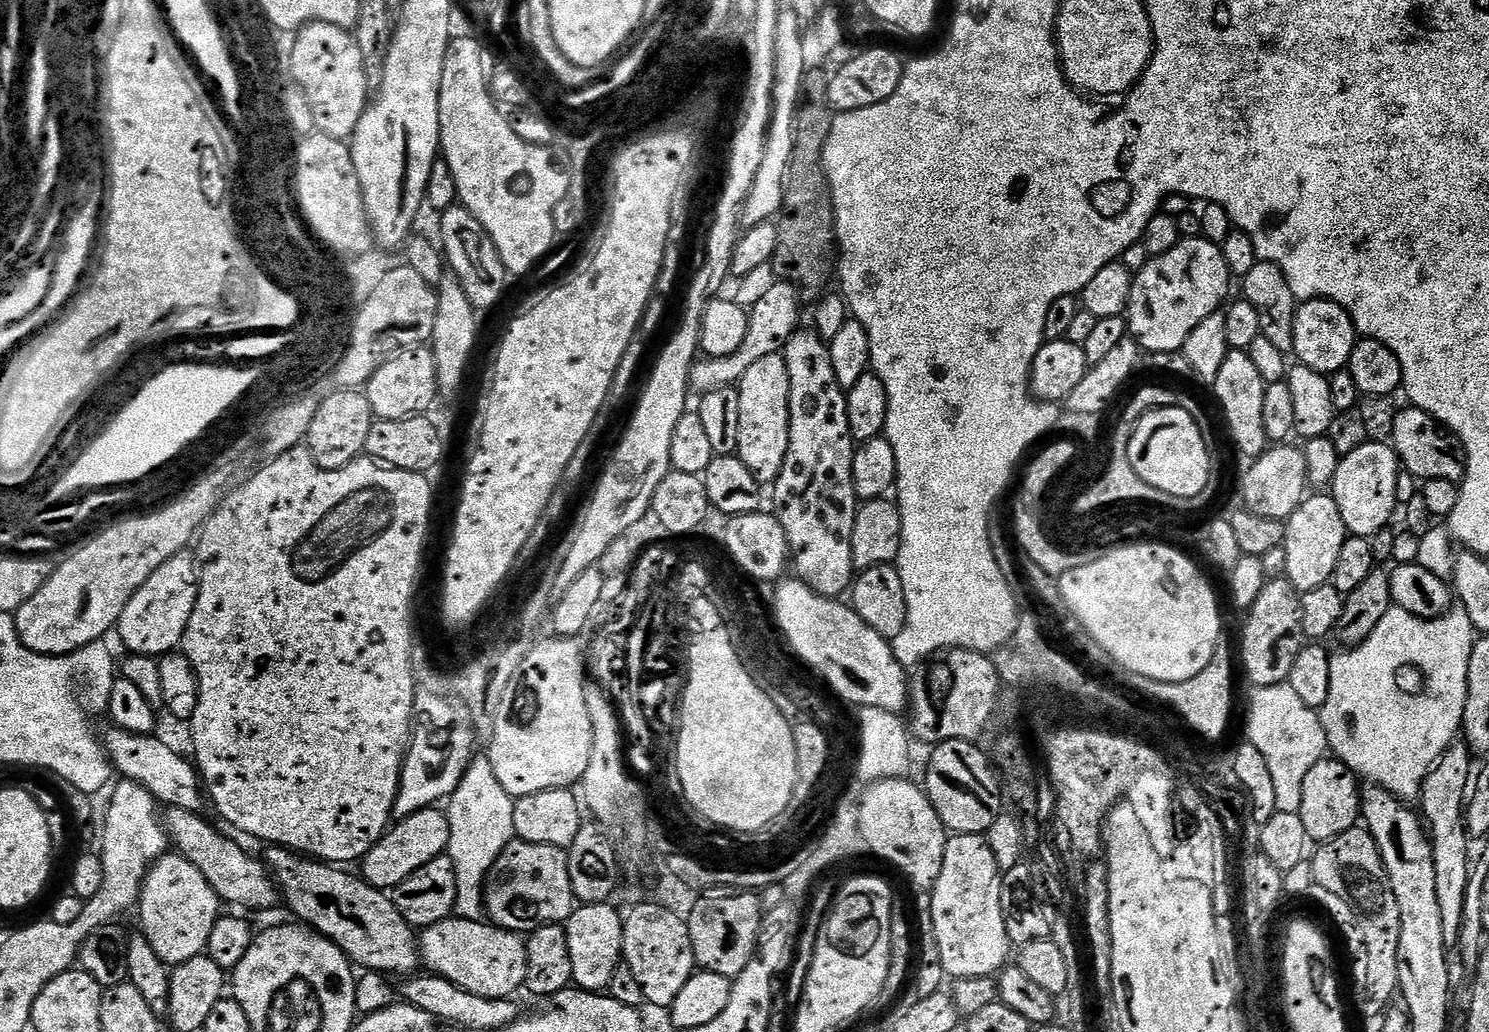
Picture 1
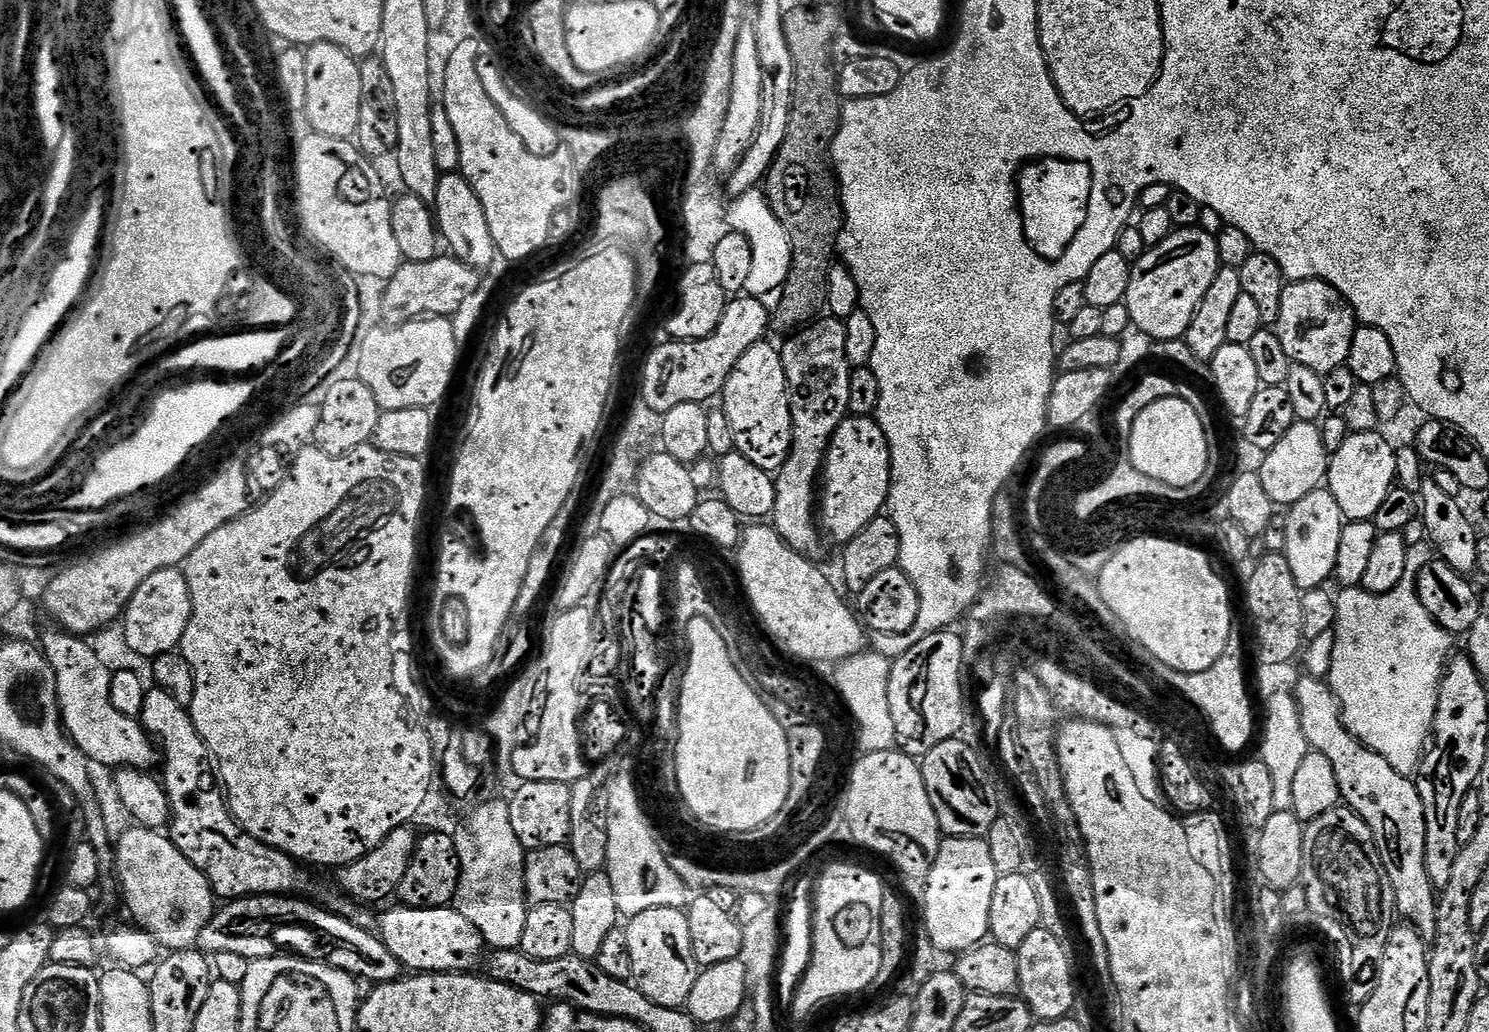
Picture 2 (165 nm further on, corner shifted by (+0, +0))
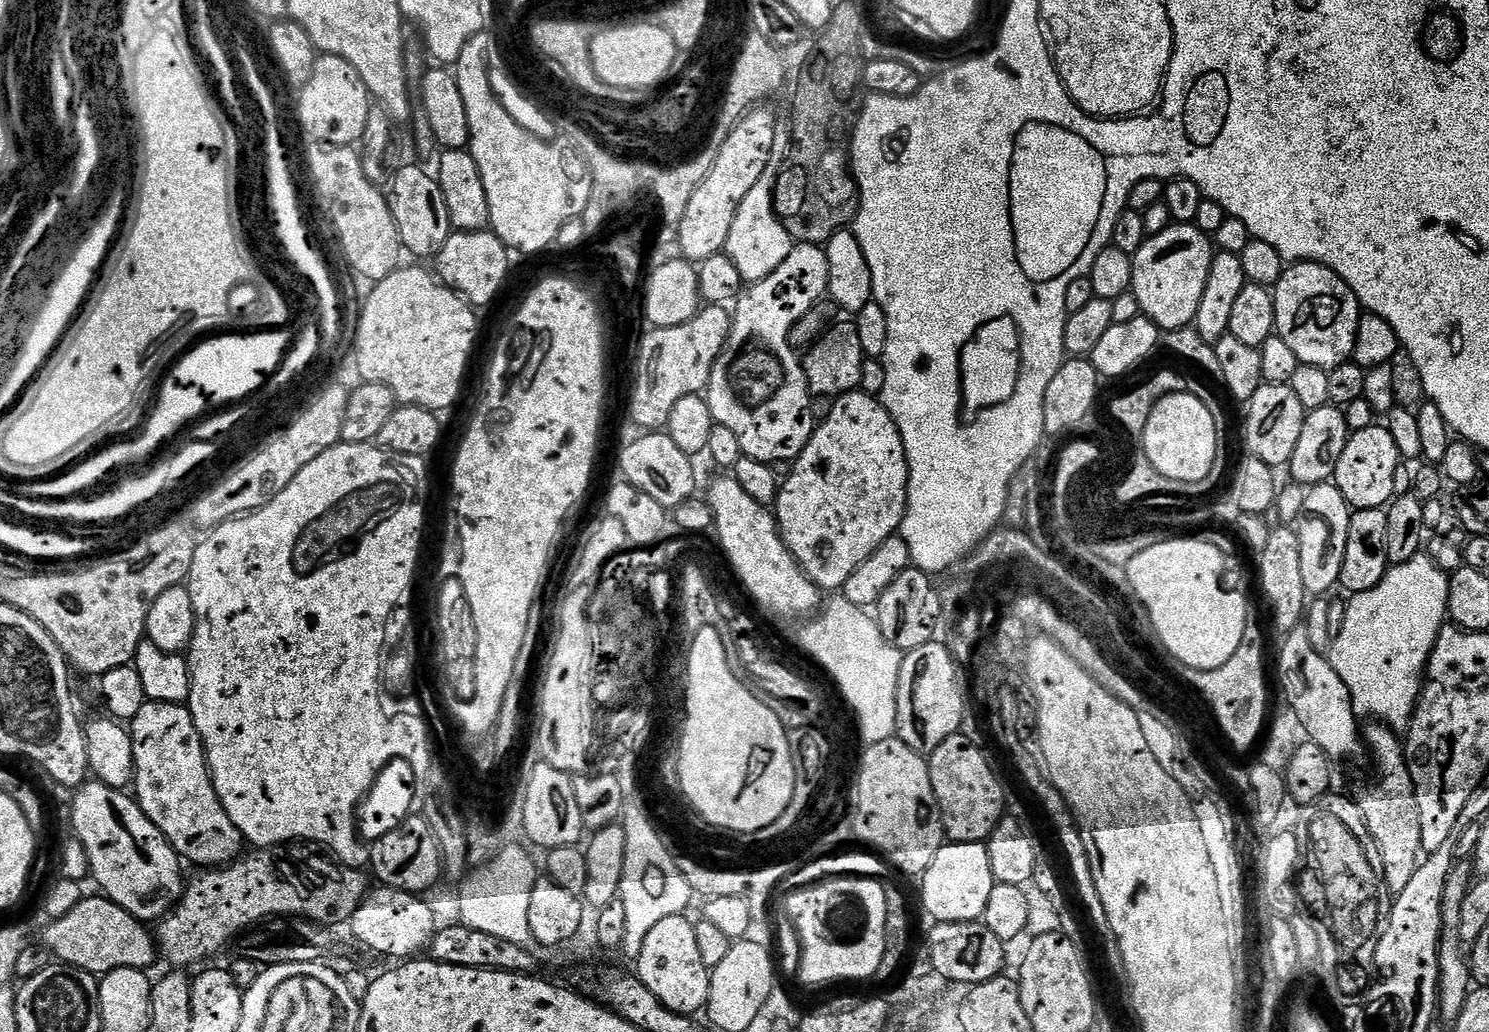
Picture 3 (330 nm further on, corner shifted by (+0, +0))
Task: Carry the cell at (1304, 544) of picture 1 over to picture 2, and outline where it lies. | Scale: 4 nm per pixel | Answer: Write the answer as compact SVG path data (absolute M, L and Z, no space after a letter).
M1327 487L1314 489L1306 498L1287 509L1288 520L1283 521L1286 530L1286 546L1283 553L1290 562L1290 571L1294 573L1294 582L1301 590L1323 588L1333 579L1338 562L1338 542L1342 539L1342 530L1346 523L1342 510Z

